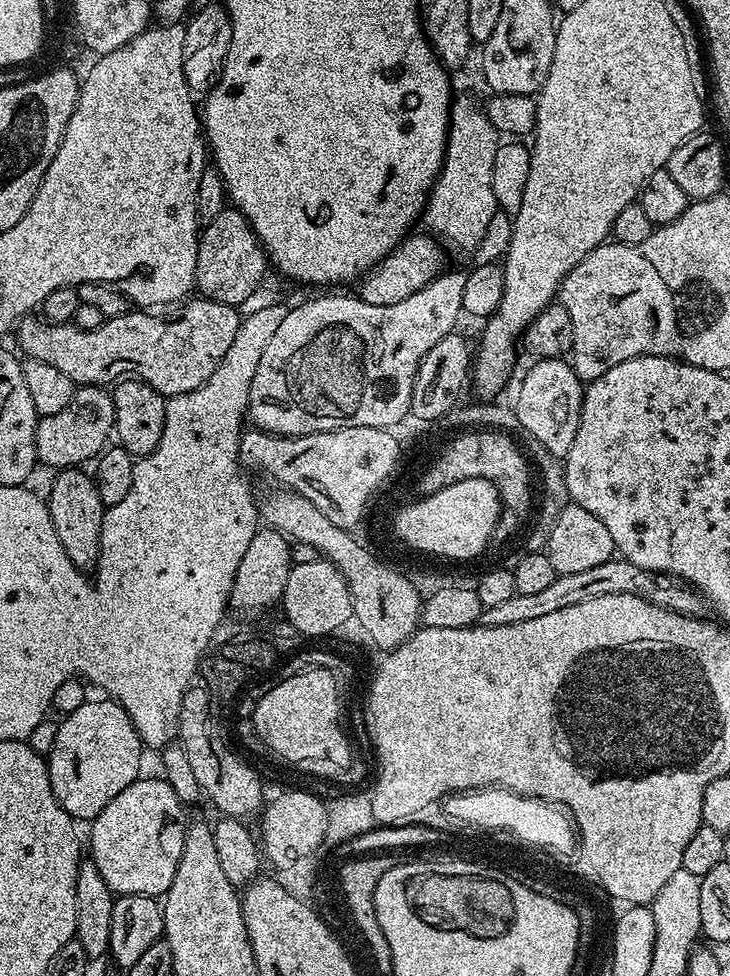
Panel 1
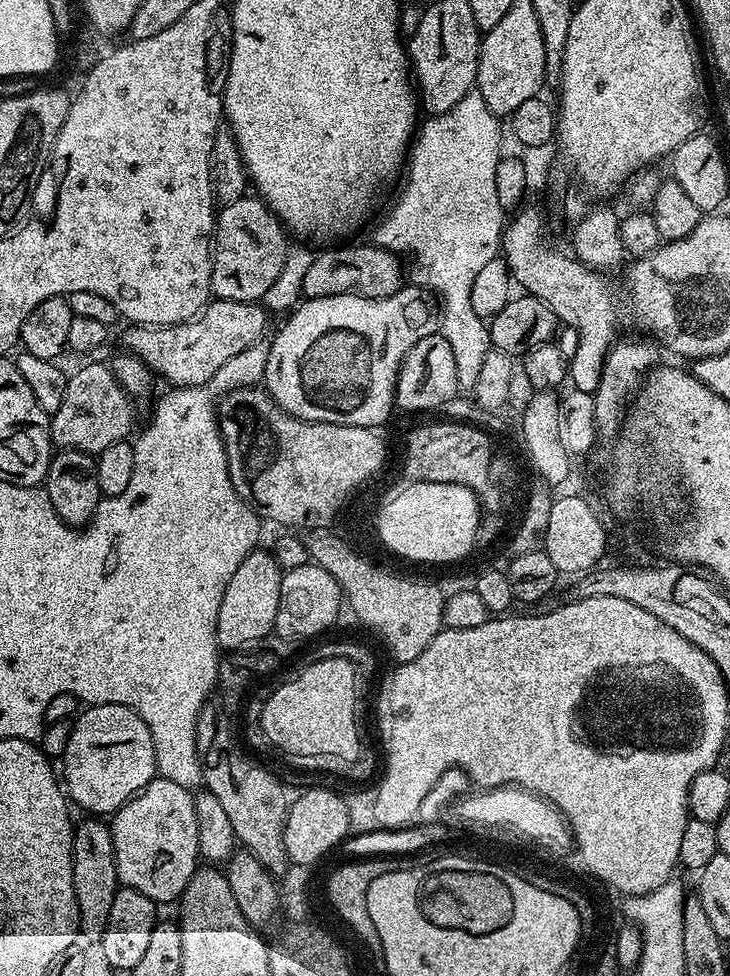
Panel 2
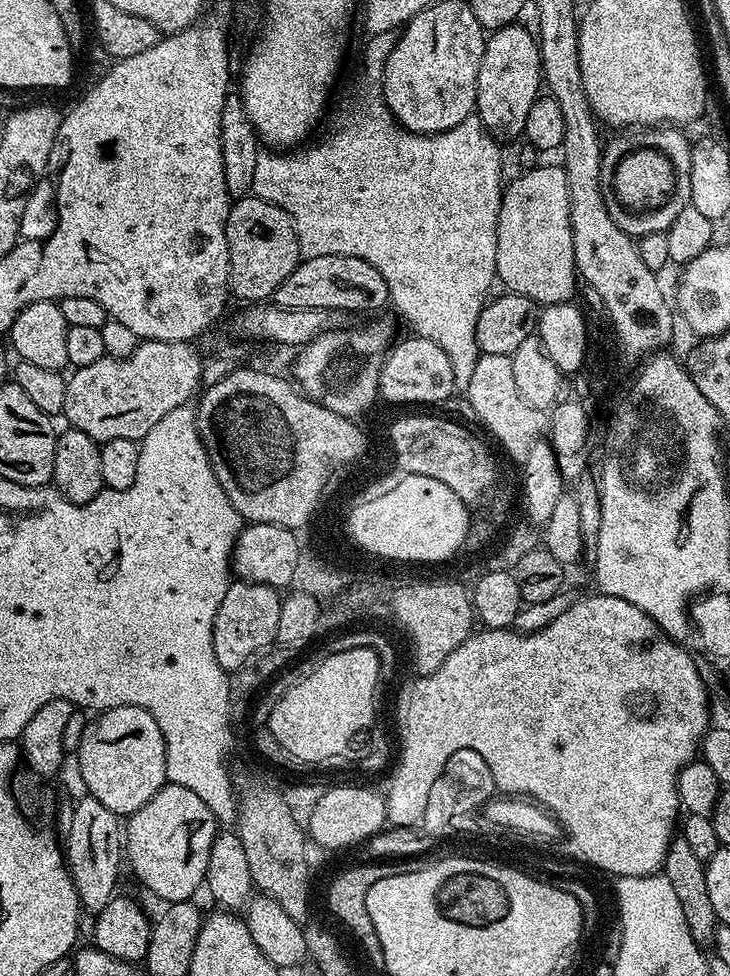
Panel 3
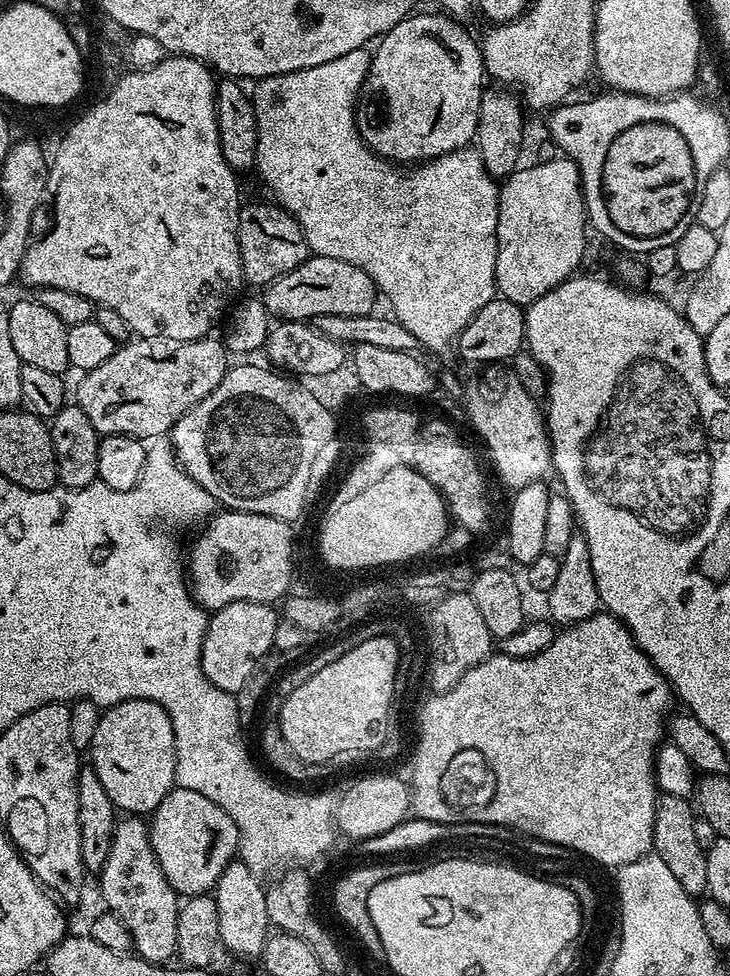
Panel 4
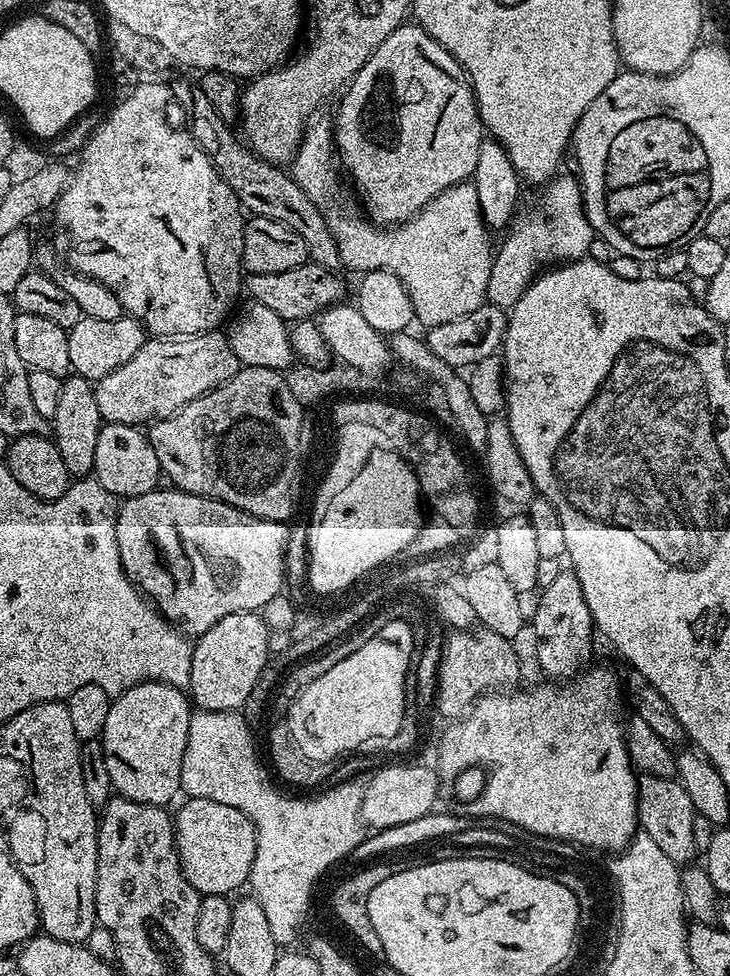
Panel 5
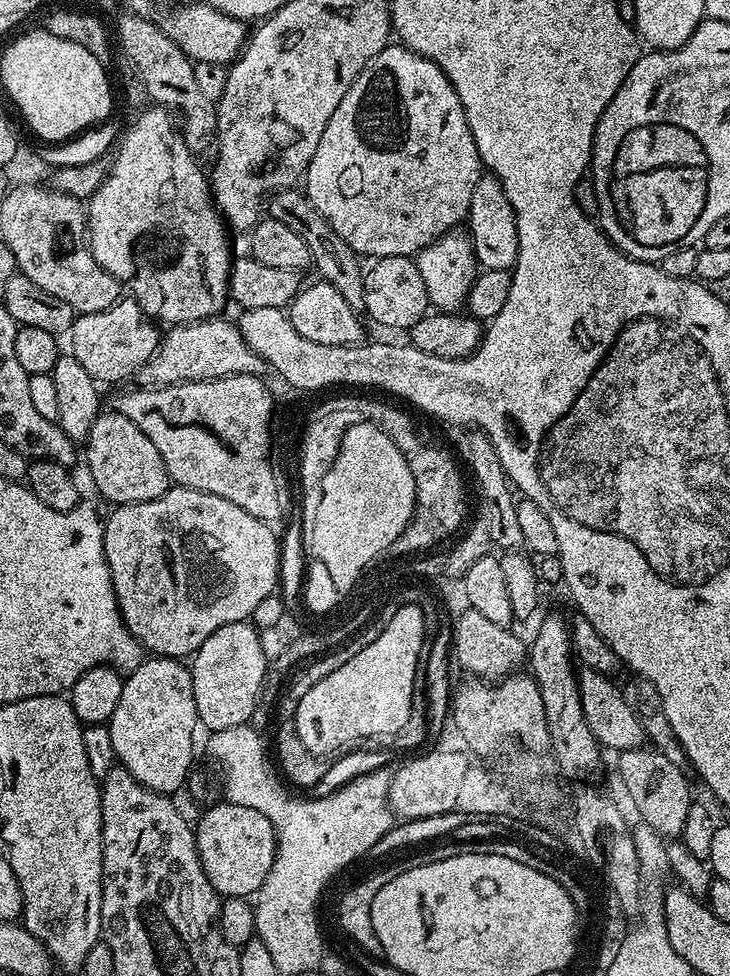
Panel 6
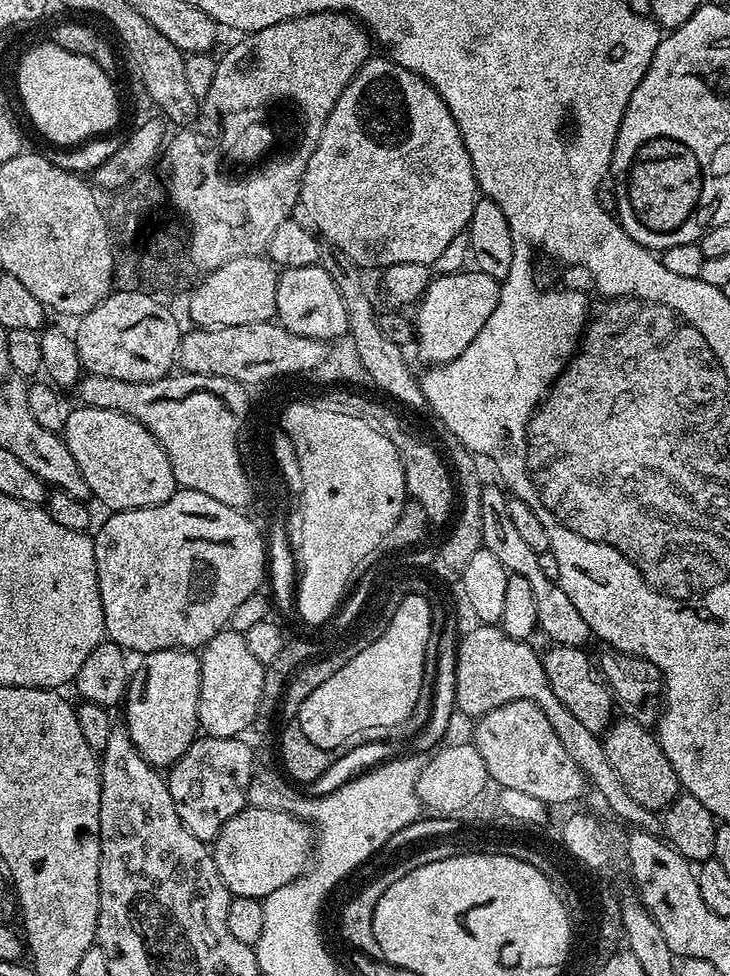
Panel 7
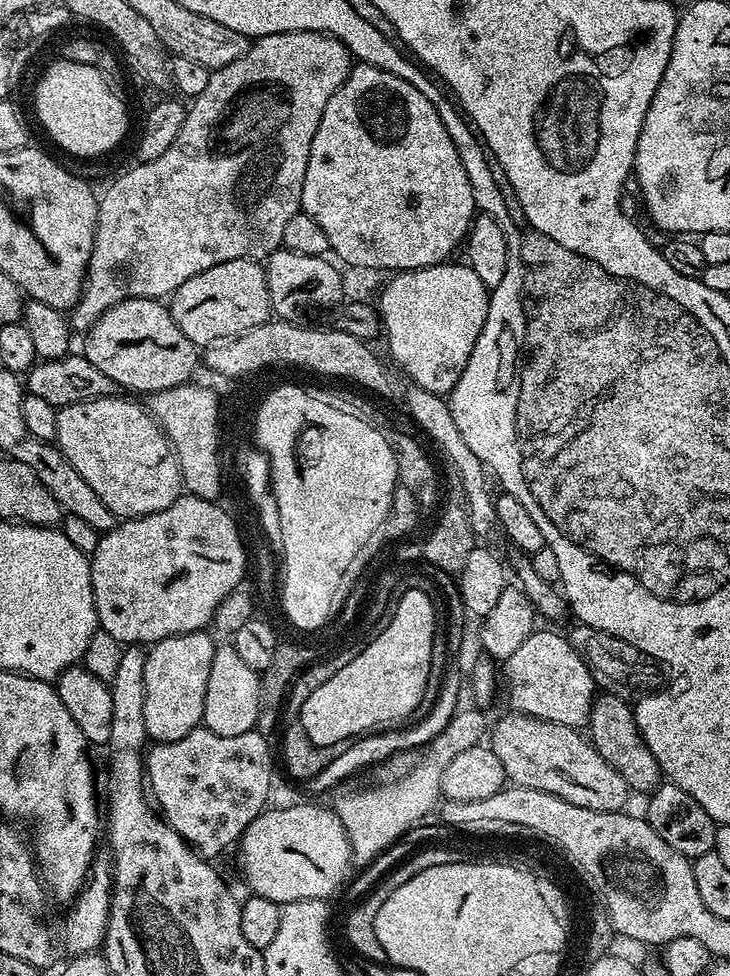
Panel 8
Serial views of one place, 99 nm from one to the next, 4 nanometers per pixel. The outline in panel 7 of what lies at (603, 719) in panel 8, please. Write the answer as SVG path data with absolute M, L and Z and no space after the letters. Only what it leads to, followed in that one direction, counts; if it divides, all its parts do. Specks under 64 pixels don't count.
M616 718L608 725L602 741L606 758L622 780L626 793L634 798L638 805L660 814L676 801L682 791L680 779L678 774L674 774L674 766L670 766L670 758L666 758L657 733L652 728L627 718Z

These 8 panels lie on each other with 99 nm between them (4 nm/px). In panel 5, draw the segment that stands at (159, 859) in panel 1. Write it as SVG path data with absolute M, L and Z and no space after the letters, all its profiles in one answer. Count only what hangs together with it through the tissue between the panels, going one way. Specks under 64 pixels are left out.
M188 798L183 802L185 804L174 812L174 827L180 868L190 886L194 886L201 897L228 896L235 888L245 887L256 853L254 822L250 822L242 810L222 806L222 802L210 802L210 798Z

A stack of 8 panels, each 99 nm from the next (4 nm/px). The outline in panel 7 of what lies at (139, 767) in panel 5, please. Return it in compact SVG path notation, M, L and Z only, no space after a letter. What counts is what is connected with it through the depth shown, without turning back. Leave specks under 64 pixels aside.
M171 648L149 652L141 660L140 669L136 668L128 681L122 720L142 758L157 770L167 770L198 736L200 657L192 650Z

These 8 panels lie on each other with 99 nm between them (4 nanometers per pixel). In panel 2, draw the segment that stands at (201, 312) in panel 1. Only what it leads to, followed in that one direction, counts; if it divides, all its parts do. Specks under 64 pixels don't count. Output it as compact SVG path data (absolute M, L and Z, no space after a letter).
M213 299L204 307L203 313L185 324L166 328L147 326L125 327L124 344L129 353L140 356L157 377L169 380L178 388L202 386L234 354L246 350L246 346L259 344L265 339L269 313L259 303L234 302Z

